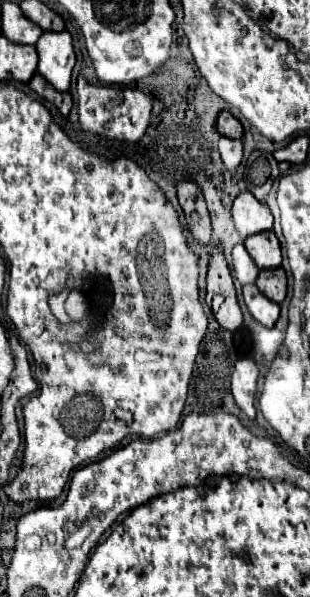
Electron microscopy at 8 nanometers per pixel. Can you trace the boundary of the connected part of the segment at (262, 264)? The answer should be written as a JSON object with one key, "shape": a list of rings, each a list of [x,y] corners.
{"shape":[[[262,231],[254,237],[248,237],[244,241],[250,257],[254,259],[254,263],[260,269],[274,269],[280,267],[282,261],[282,253],[280,253],[280,243],[278,237],[274,235],[274,231]]]}

